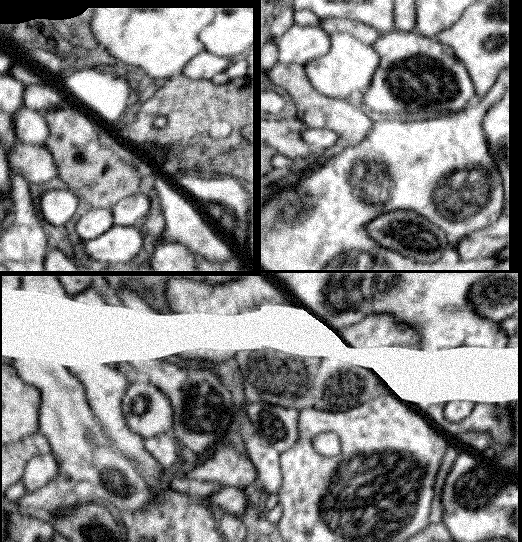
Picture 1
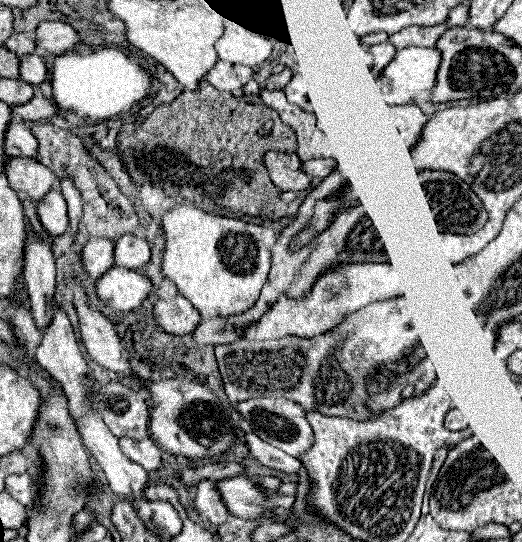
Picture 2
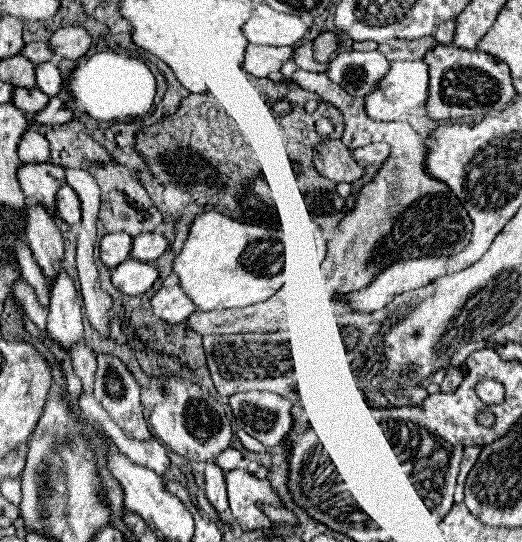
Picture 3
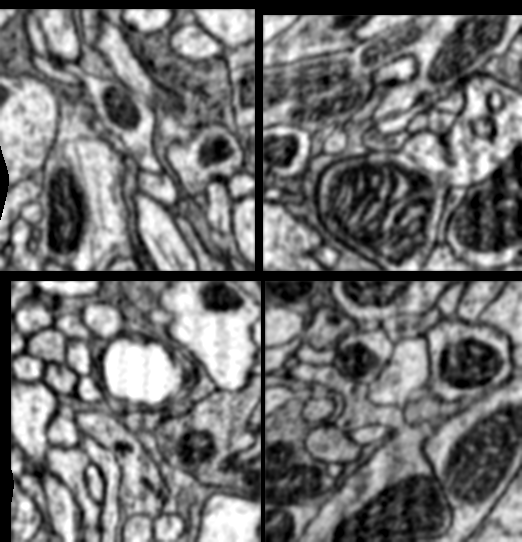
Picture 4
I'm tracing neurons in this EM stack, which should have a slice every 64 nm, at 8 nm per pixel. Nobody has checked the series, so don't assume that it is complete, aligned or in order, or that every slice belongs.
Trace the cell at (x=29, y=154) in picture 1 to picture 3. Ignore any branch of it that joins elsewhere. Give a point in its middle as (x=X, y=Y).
(x=39, y=182)

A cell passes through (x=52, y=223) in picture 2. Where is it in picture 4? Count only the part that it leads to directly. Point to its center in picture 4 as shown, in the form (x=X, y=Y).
(x=97, y=483)

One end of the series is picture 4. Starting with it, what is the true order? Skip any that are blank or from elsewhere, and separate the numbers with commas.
4, 3, 2, 1

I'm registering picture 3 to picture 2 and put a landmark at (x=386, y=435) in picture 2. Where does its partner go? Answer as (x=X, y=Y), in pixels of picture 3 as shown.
(x=412, y=417)

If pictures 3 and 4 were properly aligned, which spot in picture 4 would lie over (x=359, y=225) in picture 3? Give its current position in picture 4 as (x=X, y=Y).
(x=338, y=503)

